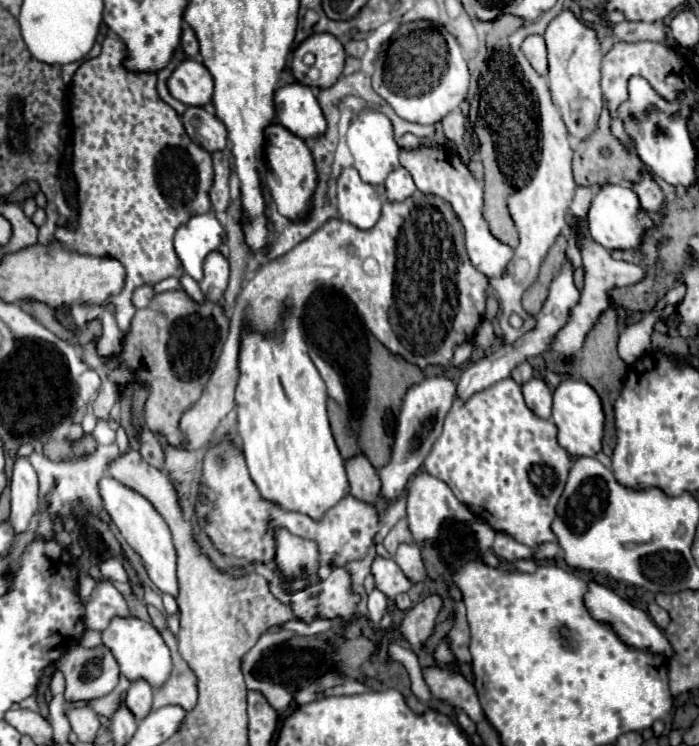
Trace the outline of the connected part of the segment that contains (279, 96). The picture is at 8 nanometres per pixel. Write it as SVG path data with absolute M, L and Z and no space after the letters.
M300 82L284 84L274 94L276 120L300 138L314 138L326 130L324 114L312 90Z

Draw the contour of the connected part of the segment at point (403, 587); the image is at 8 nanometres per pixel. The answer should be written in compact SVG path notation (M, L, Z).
M374 556L370 572L376 580L376 588L380 592L384 592L388 598L394 598L402 592L408 592L412 586L412 582L402 574L402 570L396 566L396 562L392 558Z

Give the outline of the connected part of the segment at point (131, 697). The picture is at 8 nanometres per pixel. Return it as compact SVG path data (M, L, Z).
M136 680L130 684L124 704L128 706L128 710L132 710L134 718L140 722L142 718L146 718L152 710L152 688L150 684L146 684L144 680Z

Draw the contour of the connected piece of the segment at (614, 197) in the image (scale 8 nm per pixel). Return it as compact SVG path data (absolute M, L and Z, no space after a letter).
M604 184L588 208L586 224L592 240L596 240L606 250L634 250L640 246L644 228L652 226L654 222L648 214L640 212L640 202L634 190L618 184Z

